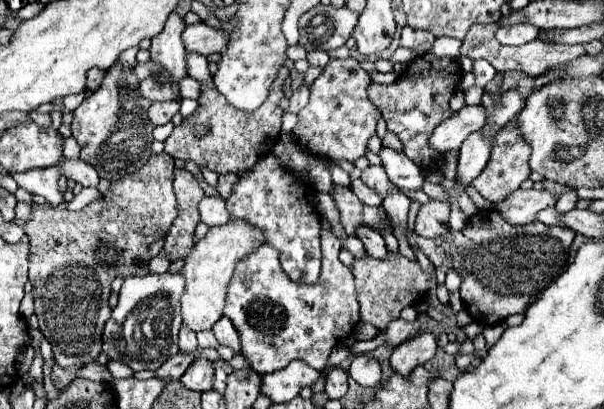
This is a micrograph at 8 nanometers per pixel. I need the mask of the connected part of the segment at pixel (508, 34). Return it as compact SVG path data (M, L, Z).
M520 23L520 25L504 25L498 29L496 33L496 39L502 43L502 45L524 45L528 41L534 41L538 37L538 29L534 29L534 25L526 25L526 23Z

